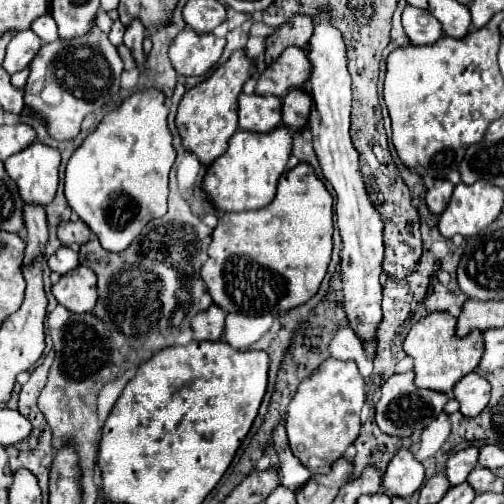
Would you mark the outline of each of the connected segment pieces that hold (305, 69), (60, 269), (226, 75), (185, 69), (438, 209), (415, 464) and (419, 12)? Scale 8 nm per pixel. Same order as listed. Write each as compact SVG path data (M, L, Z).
M288 47L286 51L282 51L280 59L276 59L260 73L256 81L256 93L284 97L288 89L302 87L308 75L310 75L310 61L306 57L306 51L298 47Z
M60 247L50 259L48 259L48 267L50 271L56 271L60 275L72 271L74 267L78 267L78 253L70 247Z
M244 51L232 53L232 57L218 65L216 71L196 87L184 93L178 113L176 113L176 129L182 139L184 151L190 151L198 157L202 165L210 165L216 157L220 157L228 149L228 139L238 129L238 103L236 97L242 91L244 81L250 77L252 61L244 55Z
M186 27L172 41L168 55L178 75L204 75L220 59L226 39L212 33L196 33Z
M438 179L434 183L434 187L428 189L428 193L426 193L426 205L428 205L430 213L442 215L442 211L448 207L452 189L454 189L454 185L448 179Z
M400 449L388 463L384 473L384 487L388 497L410 499L424 481L424 467L408 449Z
M406 5L402 11L402 27L414 45L430 45L442 37L438 19L434 19L426 9Z

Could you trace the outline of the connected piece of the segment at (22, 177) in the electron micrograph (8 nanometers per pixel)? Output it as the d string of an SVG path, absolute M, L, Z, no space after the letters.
M34 141L18 155L10 155L4 167L26 203L48 205L54 199L60 167L60 153L56 149Z

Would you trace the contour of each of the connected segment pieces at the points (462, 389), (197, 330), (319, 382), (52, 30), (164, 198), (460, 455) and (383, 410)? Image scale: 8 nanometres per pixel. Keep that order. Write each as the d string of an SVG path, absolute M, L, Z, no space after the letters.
M468 373L454 385L454 397L464 417L476 417L490 401L490 383L478 373Z
M212 305L206 311L200 311L192 319L194 339L196 341L218 341L224 333L224 319L226 319L226 313L218 305Z
M326 359L320 367L298 385L286 413L286 431L290 451L312 473L326 473L326 469L342 457L348 445L352 445L360 431L360 411L364 405L364 381L354 361Z
M46 13L42 17L38 17L34 23L32 23L32 31L42 39L42 43L50 43L50 41L56 41L58 39L58 29L56 29L56 23L54 19Z
M148 89L148 91L140 91L140 93L134 93L132 97L128 97L116 111L110 111L104 115L104 119L100 121L100 125L94 129L94 133L90 133L84 143L74 151L74 155L70 157L68 161L68 167L66 167L66 199L68 199L68 205L72 207L72 211L76 211L76 215L90 227L90 231L98 237L98 241L102 243L102 247L106 247L106 251L124 251L142 231L142 227L152 219L152 217L160 218L163 217L167 212L167 201L168 201L168 173L174 165L174 147L172 147L172 135L168 131L168 125L166 125L166 117L168 117L168 107L164 105L164 95L156 89Z
M468 447L454 453L446 463L446 477L450 485L460 485L466 481L472 469L478 467L478 447Z
M408 371L402 375L392 375L382 385L382 395L380 395L380 401L376 403L376 423L388 435L410 437L414 431L424 429L442 413L446 399L448 397L444 393L416 387L414 385L414 371Z

